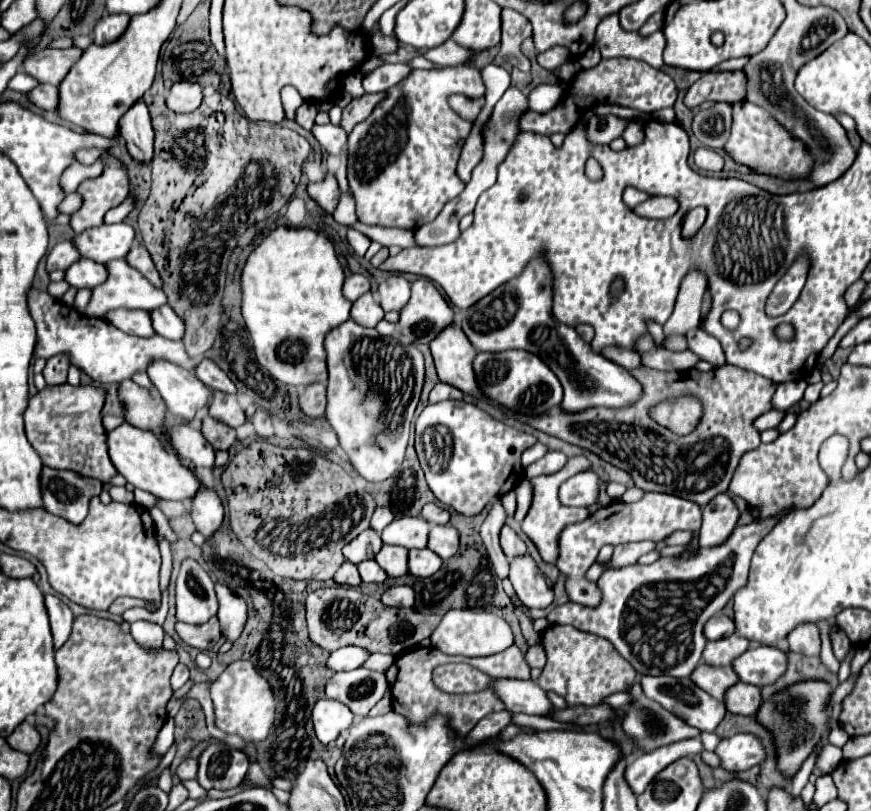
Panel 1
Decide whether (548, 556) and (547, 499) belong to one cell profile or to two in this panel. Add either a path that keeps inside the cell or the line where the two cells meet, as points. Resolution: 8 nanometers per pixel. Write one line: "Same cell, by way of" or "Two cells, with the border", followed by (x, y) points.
Same cell, by way of (542, 545)

